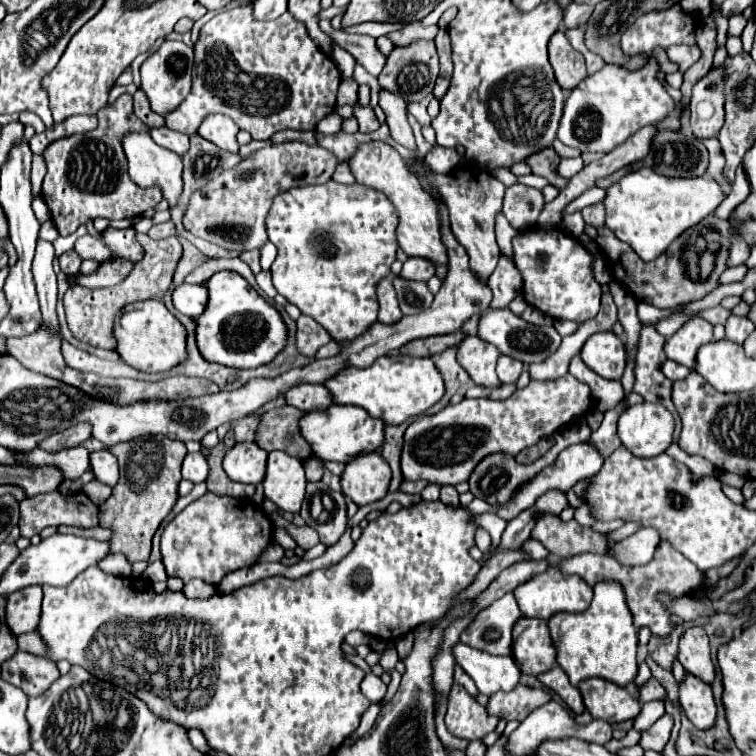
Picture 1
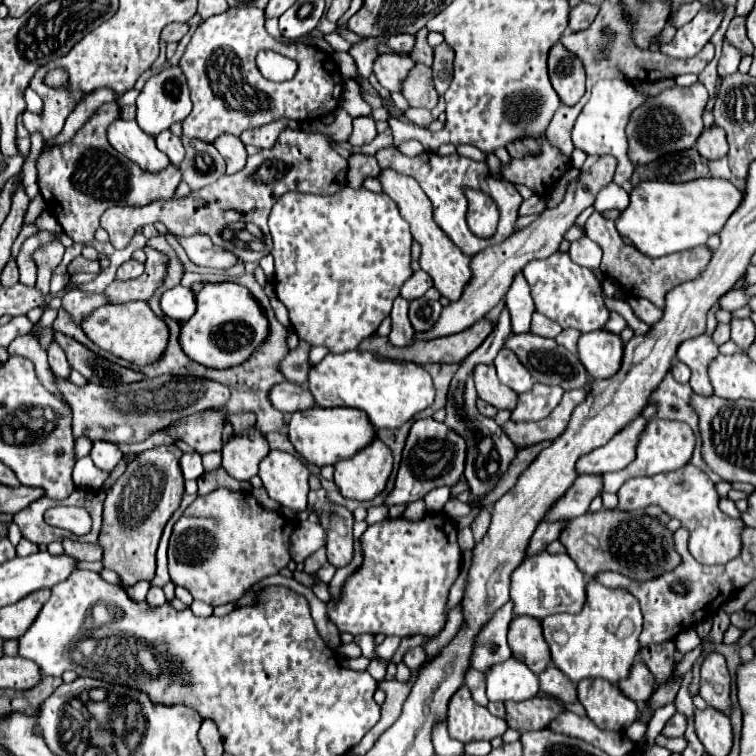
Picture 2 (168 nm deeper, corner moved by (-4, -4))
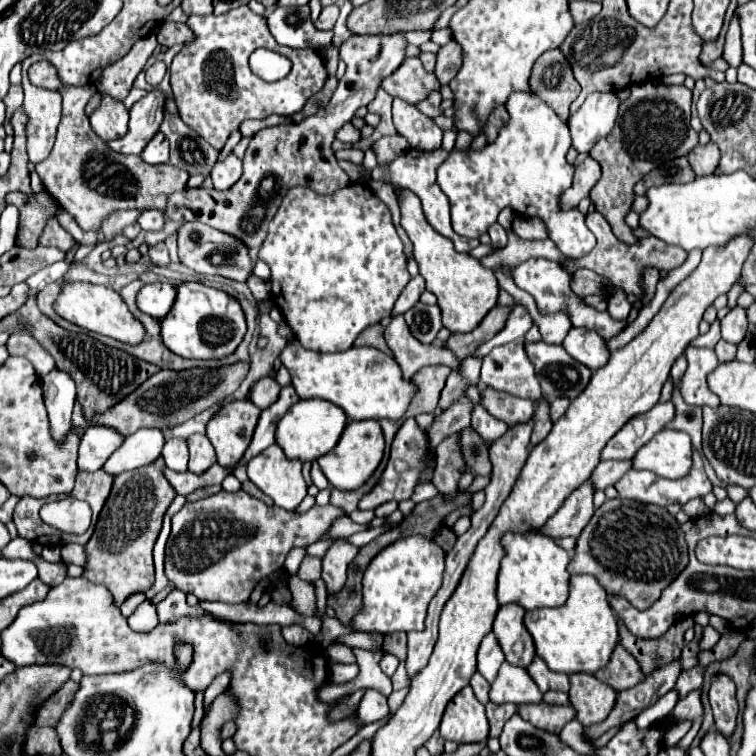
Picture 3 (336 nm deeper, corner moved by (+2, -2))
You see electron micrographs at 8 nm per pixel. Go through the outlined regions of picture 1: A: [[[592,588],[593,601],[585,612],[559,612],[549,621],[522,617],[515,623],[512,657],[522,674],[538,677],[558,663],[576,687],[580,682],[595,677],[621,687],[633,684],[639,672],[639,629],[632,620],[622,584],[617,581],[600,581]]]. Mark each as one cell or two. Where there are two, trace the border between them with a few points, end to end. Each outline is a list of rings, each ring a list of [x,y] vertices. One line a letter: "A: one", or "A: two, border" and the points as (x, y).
A: two, border (548, 621), (549, 635), (552, 639), (552, 646), (556, 651), (556, 662)

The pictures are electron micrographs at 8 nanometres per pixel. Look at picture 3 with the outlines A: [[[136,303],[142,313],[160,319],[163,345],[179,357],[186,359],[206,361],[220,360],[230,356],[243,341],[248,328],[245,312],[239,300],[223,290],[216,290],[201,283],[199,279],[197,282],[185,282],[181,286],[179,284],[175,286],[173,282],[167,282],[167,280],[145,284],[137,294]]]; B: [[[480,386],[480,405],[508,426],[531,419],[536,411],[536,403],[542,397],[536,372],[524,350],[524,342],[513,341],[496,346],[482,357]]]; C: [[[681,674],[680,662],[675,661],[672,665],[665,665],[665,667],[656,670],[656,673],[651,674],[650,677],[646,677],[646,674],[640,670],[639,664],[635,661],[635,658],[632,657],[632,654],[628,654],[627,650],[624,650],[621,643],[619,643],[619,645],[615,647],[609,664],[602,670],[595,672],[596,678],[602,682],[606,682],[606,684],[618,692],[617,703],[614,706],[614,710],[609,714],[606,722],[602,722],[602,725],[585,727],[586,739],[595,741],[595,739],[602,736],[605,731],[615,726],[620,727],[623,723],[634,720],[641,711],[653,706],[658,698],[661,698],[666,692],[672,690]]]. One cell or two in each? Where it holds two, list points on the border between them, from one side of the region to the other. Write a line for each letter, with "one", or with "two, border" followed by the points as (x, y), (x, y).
A: two, border (176, 286), (174, 304), (166, 316), (160, 319)
B: two, border (481, 387), (490, 385), (495, 389), (530, 399), (535, 403)
C: two, border (645, 676), (637, 685), (628, 689), (622, 689), (618, 693)

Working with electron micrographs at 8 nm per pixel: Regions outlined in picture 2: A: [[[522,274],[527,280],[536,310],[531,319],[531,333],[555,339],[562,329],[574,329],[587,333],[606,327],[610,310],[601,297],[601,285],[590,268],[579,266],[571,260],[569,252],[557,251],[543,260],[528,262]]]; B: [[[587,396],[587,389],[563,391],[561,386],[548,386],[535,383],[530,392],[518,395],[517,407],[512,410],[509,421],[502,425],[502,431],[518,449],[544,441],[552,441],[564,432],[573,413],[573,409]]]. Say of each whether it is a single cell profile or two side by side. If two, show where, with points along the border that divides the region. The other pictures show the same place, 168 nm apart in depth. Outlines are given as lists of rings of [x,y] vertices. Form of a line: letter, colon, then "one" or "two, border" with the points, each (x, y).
A: two, border (536, 312), (542, 313), (562, 328)
B: two, border (564, 391), (557, 405), (542, 419), (527, 422), (514, 422), (509, 419)

